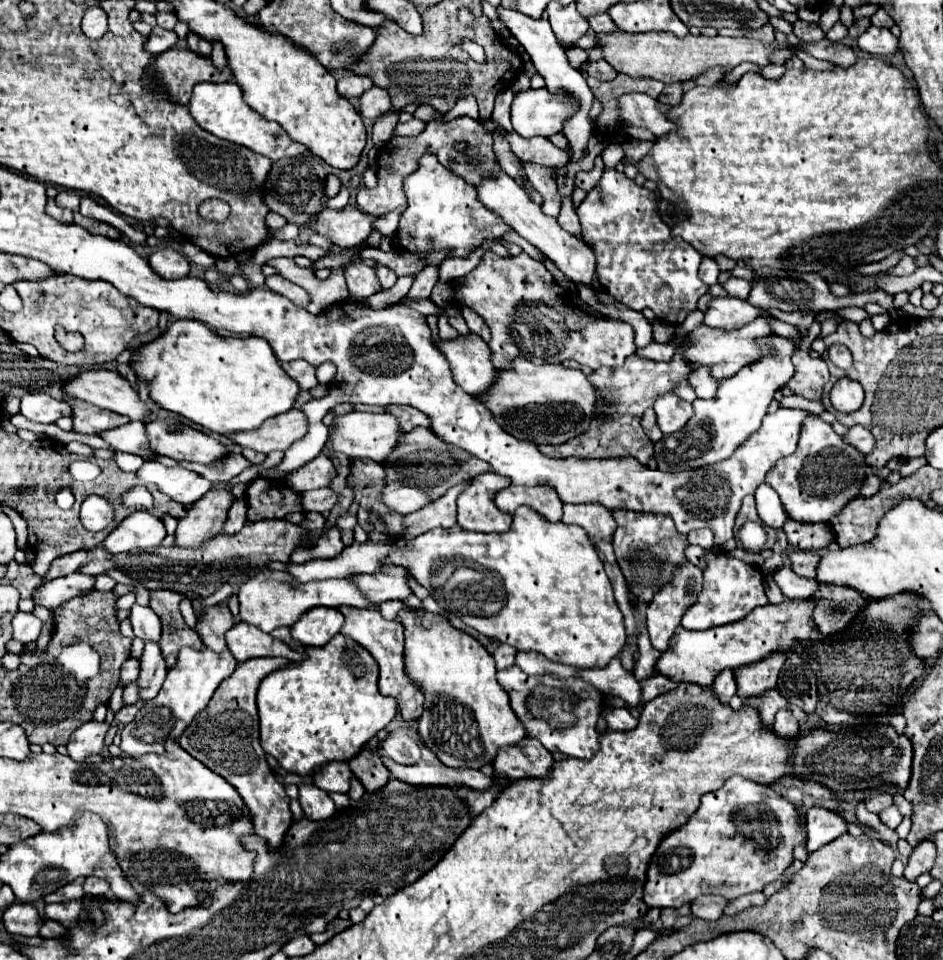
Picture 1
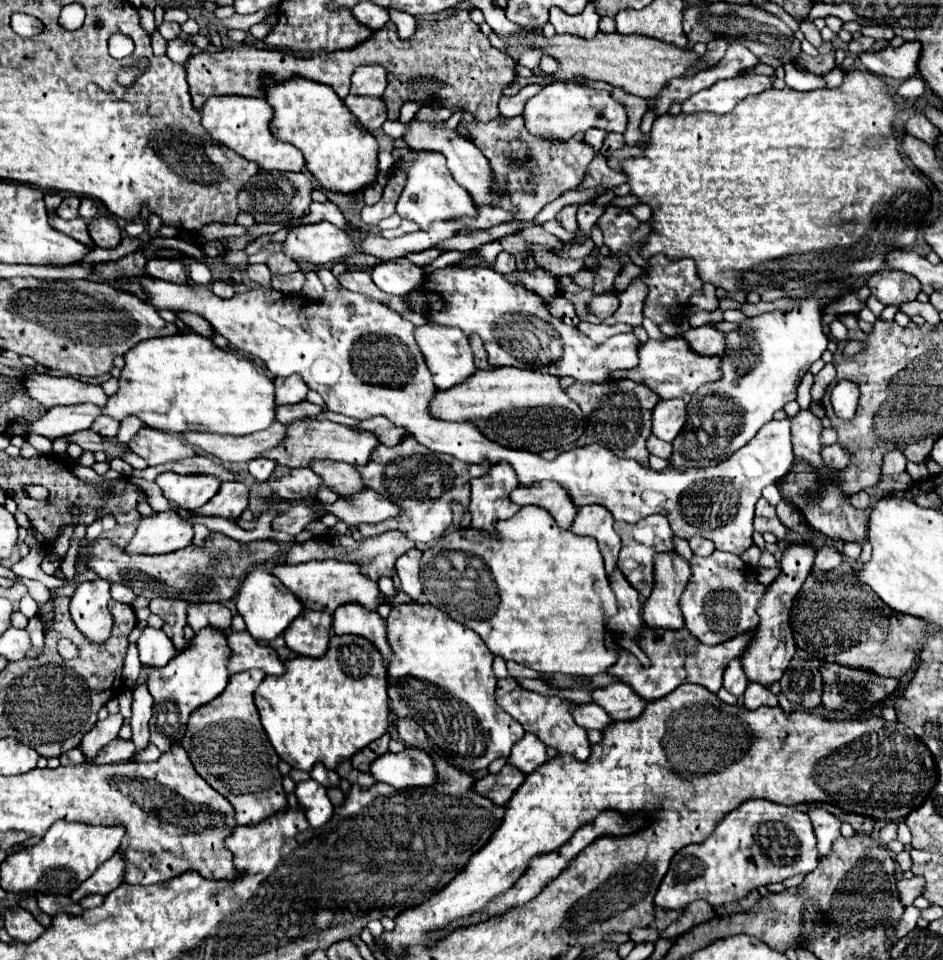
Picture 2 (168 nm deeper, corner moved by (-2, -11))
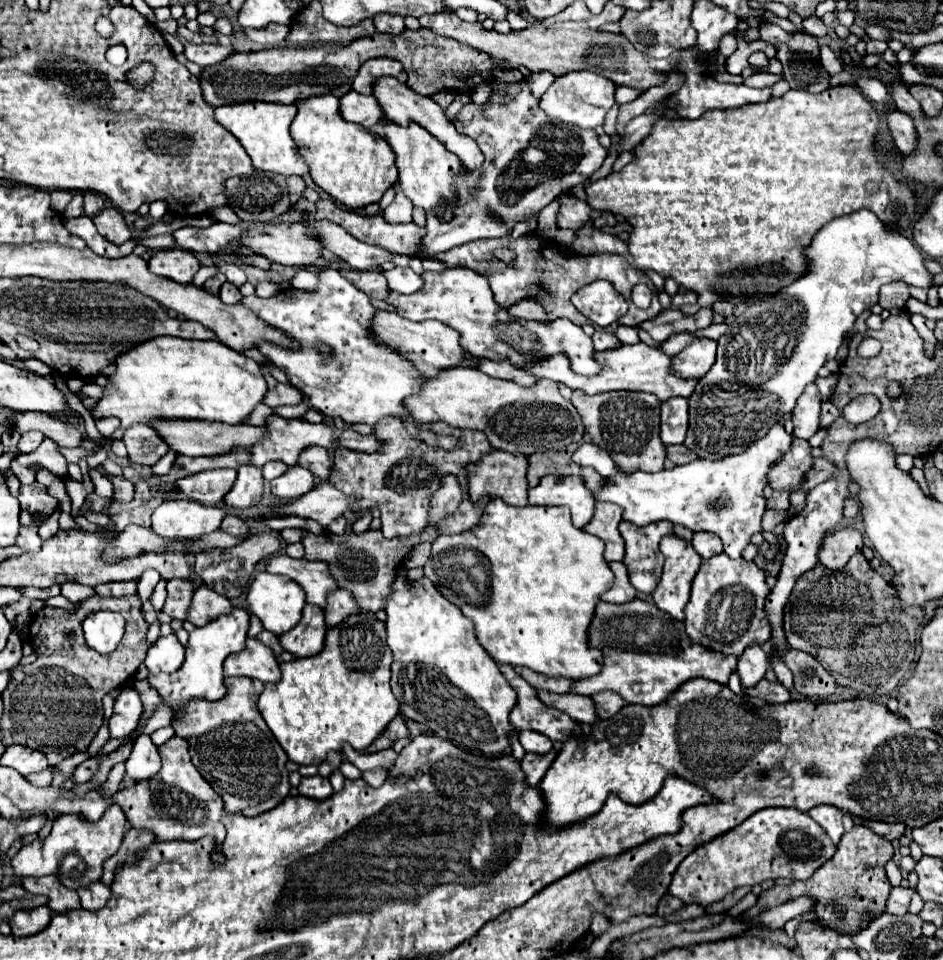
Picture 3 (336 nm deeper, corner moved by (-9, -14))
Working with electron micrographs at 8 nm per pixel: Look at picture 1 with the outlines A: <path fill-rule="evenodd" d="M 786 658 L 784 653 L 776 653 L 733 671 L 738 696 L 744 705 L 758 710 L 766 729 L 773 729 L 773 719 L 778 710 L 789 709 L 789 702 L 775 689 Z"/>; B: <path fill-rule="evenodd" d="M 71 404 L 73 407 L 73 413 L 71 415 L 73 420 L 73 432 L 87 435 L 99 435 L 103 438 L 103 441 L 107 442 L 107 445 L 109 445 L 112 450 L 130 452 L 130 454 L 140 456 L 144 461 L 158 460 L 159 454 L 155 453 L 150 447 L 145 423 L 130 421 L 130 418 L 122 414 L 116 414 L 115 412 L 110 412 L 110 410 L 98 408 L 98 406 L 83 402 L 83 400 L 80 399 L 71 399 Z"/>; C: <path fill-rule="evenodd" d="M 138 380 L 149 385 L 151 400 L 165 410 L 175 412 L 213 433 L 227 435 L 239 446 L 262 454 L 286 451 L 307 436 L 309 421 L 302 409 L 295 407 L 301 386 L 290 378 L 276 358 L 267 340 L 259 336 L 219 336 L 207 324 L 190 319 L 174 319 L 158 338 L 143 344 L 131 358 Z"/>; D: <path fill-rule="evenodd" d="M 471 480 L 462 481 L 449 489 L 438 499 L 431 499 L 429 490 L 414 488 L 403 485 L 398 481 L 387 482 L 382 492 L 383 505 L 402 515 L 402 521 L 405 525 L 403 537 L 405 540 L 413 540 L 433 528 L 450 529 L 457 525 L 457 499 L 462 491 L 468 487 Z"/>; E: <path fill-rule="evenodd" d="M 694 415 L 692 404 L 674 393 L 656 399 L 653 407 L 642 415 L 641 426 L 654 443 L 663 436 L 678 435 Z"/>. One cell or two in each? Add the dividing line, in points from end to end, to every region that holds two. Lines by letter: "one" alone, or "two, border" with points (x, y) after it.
A: two, border (775, 689), (769, 689), (761, 695), (745, 697), (743, 699)
B: two, border (130, 421), (114, 428), (98, 434)
C: two, border (294, 406), (292, 409), (269, 417), (256, 429), (245, 432), (233, 432), (228, 435)
D: two, border (432, 500), (420, 509), (402, 516)
E: two, border (653, 407), (657, 425), (664, 435)

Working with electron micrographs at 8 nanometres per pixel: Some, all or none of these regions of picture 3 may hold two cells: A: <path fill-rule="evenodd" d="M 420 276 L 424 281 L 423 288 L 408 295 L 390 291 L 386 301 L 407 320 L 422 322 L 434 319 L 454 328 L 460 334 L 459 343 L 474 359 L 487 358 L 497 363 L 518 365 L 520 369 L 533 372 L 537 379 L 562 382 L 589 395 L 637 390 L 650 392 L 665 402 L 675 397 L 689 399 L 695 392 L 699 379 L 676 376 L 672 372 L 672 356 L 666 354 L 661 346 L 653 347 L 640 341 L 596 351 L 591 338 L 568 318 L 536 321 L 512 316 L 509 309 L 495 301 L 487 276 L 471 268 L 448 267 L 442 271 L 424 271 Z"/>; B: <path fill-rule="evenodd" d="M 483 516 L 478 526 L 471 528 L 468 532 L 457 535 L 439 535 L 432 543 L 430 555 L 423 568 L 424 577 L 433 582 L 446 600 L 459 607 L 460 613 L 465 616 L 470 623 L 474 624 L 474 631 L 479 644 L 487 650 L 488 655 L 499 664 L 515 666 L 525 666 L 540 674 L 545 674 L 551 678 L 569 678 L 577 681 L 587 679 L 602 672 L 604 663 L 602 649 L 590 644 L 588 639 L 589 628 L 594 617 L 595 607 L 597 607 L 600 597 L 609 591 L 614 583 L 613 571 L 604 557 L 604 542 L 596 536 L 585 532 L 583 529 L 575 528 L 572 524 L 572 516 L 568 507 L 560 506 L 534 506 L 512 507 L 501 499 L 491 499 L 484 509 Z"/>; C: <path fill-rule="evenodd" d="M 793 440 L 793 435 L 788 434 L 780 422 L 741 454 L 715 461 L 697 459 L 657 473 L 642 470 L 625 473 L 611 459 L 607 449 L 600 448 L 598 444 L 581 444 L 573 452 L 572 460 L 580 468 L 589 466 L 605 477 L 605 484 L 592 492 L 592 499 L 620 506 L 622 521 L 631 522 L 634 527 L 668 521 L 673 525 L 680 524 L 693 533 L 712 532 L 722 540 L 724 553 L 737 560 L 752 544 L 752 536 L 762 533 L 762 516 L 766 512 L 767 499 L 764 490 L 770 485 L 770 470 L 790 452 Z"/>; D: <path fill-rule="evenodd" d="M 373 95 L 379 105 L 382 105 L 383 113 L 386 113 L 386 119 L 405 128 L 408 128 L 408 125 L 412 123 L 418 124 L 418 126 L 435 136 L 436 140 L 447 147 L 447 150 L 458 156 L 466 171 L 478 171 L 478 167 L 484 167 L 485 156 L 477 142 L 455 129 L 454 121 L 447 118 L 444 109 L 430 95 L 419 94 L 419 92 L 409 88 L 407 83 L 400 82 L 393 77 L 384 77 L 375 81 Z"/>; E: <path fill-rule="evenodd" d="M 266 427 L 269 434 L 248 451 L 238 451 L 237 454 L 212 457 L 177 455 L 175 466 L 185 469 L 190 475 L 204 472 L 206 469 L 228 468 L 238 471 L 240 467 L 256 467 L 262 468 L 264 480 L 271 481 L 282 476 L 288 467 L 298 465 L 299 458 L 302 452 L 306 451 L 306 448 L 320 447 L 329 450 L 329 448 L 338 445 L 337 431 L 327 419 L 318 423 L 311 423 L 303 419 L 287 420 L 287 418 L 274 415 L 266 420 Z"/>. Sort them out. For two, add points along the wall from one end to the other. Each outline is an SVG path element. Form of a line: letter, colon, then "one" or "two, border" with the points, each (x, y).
A: two, border (596, 351), (594, 355), (602, 365), (596, 375), (572, 371), (563, 354), (519, 366)
B: one
C: one
D: one
E: two, border (288, 466), (283, 461), (272, 460), (267, 461), (261, 467)

